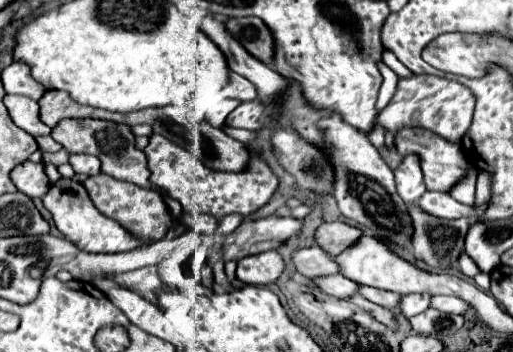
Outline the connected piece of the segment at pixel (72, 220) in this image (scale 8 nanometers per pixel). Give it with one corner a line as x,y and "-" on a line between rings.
62,179
60,183
52,185
50,191
42,197
42,203
52,213
52,219
56,223
58,231
66,239
70,239
76,247
80,247
82,251
88,251
88,253
122,253
122,251
130,251
130,249
148,245
148,241
134,237
118,221
104,217
90,201
86,189
80,183
74,183
70,179

